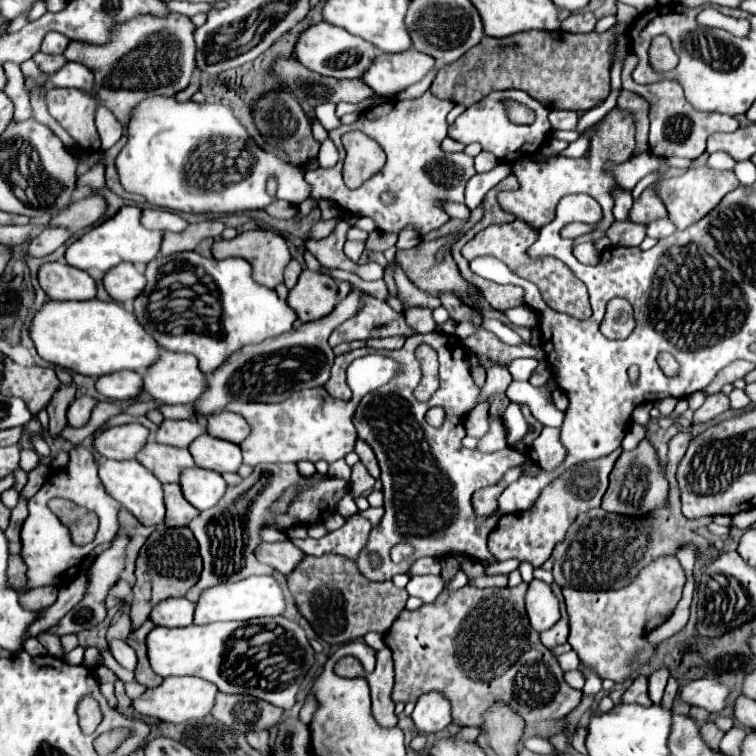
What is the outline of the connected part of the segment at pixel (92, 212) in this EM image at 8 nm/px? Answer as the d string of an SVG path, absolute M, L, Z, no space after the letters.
M91 195L81 201L73 201L69 207L65 207L59 215L51 219L51 225L65 225L73 233L81 233L89 229L93 223L97 223L107 209L107 201L103 195Z

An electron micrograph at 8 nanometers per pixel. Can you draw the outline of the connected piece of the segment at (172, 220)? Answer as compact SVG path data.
M143 209L141 215L141 223L147 229L159 229L159 231L185 231L189 227L189 223L173 213L173 211L163 211L163 209Z

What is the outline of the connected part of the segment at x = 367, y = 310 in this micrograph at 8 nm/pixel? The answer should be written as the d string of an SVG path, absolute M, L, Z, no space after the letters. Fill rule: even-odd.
M367 295L363 299L361 309L331 333L329 345L337 347L341 343L349 343L355 339L377 339L411 333L413 331L405 325L403 313L397 313L387 303Z

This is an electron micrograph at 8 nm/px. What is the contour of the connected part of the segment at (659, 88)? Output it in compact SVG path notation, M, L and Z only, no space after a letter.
M631 53L625 63L623 63L623 89L633 91L641 97L645 97L651 103L649 109L649 119L651 119L651 131L649 131L649 151L653 155L659 157L685 157L685 159L699 159L705 151L705 139L711 133L717 131L735 131L739 127L739 121L731 115L721 115L721 113L705 113L705 111L697 111L693 109L693 105L689 105L685 101L685 93L681 89L681 85L673 79L663 79L651 85L639 85L631 79L631 73L637 65L637 57Z

